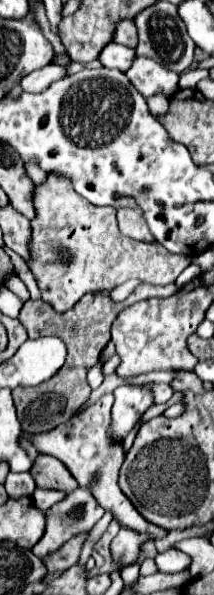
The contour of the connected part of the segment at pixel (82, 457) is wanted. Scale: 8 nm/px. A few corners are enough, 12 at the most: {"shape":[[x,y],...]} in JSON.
{"shape":[[113,393],[36,437],[122,527],[164,538],[118,487],[122,445],[110,445]]}

